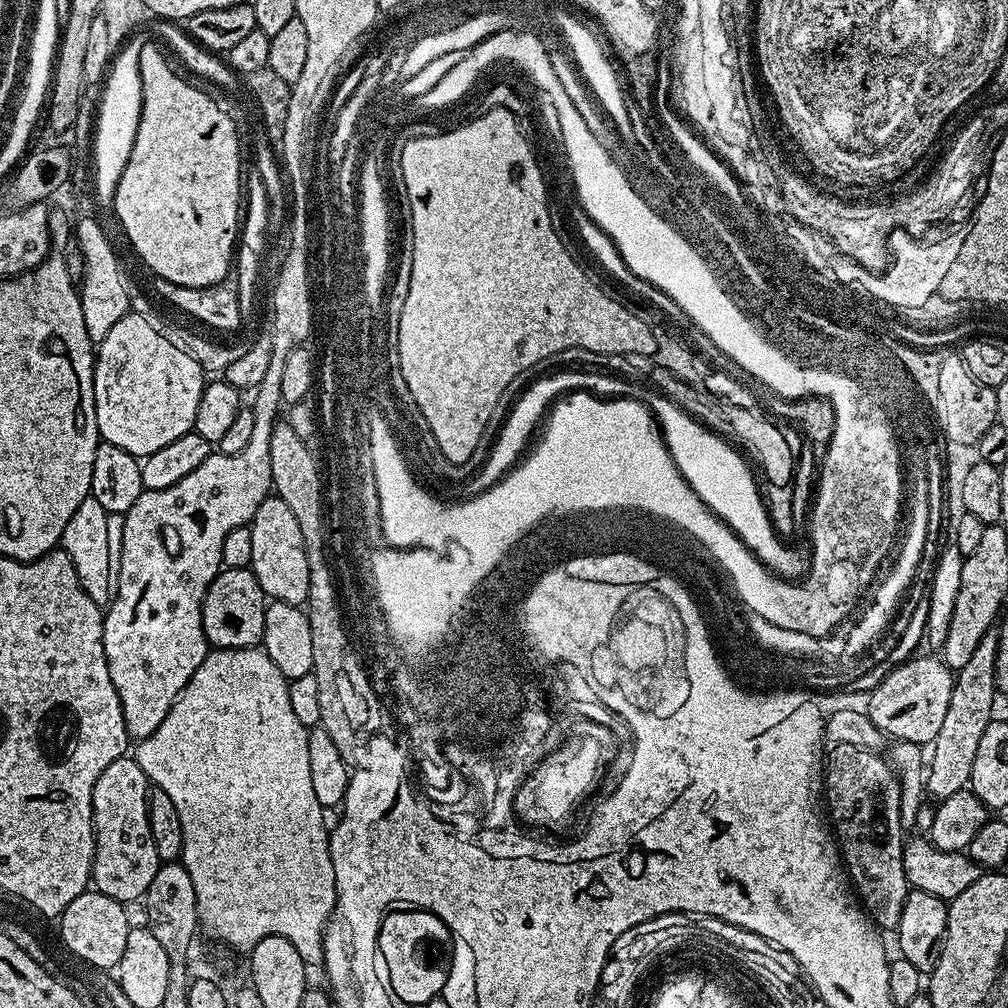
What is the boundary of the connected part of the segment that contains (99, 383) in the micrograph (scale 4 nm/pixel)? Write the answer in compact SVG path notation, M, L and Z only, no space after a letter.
M136 310L129 311L127 316L118 318L118 323L94 352L92 389L101 441L118 446L137 458L154 454L162 450L162 446L170 446L174 438L182 438L195 429L198 402L202 402L205 383L206 373L194 357L166 342L161 329L155 328L146 317L139 316Z

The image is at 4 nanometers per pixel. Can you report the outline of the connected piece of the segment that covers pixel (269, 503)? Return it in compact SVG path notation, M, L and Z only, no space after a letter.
M269 494L262 506L258 506L250 527L254 538L254 554L250 567L258 578L258 586L263 590L265 597L272 602L307 605L310 590L308 552L304 549L298 518L294 518L290 506L286 506L286 502L282 502L280 496Z

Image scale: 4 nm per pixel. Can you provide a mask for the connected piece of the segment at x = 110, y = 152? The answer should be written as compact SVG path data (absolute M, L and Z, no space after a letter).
M139 43L124 48L111 61L110 71L102 84L98 111L94 116L94 141L92 156L96 159L96 196L102 203L111 205L116 199L116 187L122 178L122 170L130 158L134 138L142 110L142 82L140 81Z

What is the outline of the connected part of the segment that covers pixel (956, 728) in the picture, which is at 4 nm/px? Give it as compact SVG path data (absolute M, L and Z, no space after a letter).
M990 631L982 638L982 642L978 642L978 647L974 649L974 655L970 657L970 662L966 662L966 666L962 666L954 676L954 683L952 685L952 693L950 694L950 707L946 709L946 719L942 722L942 730L938 730L935 740L930 745L930 751L932 751L932 760L930 756L930 763L926 768L926 792L927 795L933 796L933 801L939 802L950 798L950 794L958 794L965 791L969 787L972 771L974 770L974 754L978 754L978 741L982 738L983 732L986 730L986 726L993 720L994 712L992 707L996 704L996 696L998 697L998 689L996 686L996 655L998 654L998 635L995 631Z

